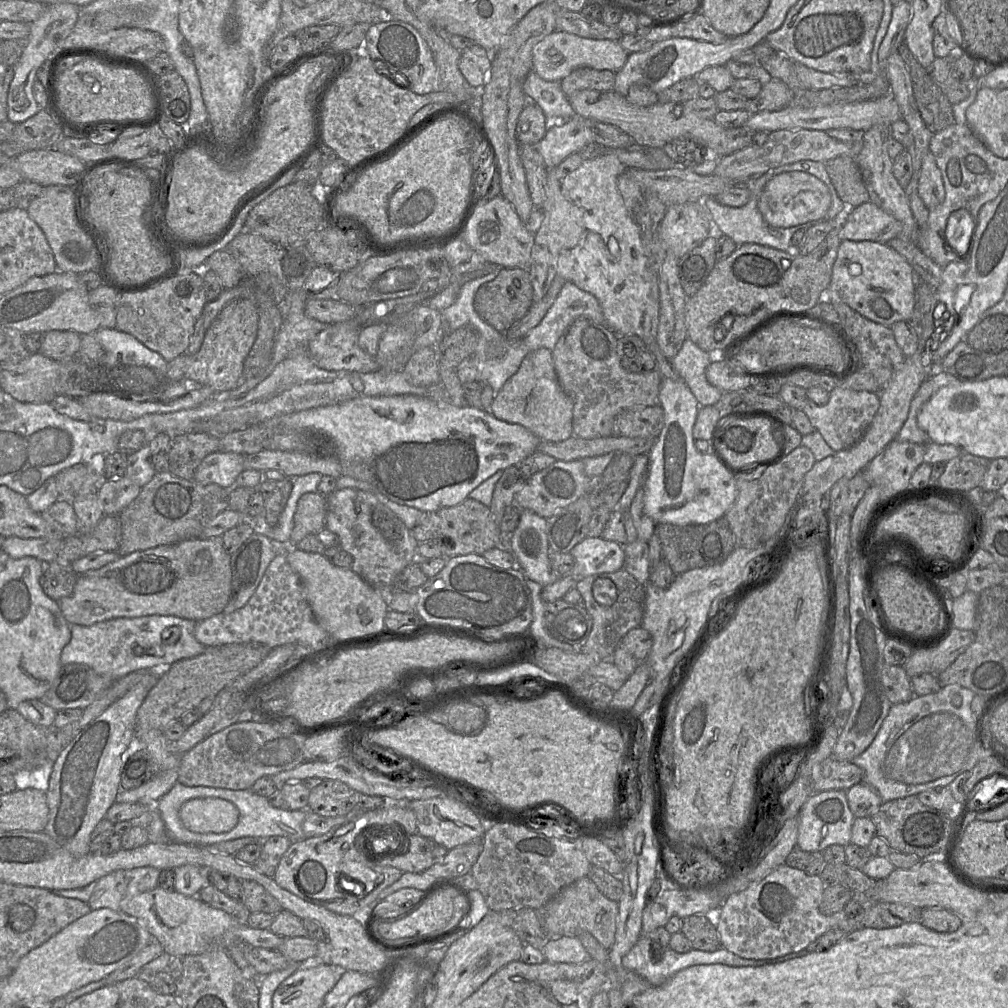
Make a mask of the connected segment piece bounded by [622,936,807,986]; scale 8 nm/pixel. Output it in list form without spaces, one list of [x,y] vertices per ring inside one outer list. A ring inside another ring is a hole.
[[[640,936],[636,944],[631,948],[631,950],[622,958],[622,966],[627,970],[633,971],[647,980],[652,986],[659,986],[664,984],[669,978],[674,974],[695,965],[705,965],[705,964],[724,964],[727,966],[734,967],[760,967],[765,965],[773,965],[783,963],[785,961],[800,958],[807,955],[807,949],[804,948],[799,952],[792,952],[784,956],[779,956],[770,959],[746,959],[739,957],[732,952],[726,950],[725,948],[719,948],[713,952],[701,951],[691,948],[690,951],[686,953],[678,953],[671,948],[666,948],[663,950],[662,954],[655,954],[652,948],[652,941],[648,936]]]

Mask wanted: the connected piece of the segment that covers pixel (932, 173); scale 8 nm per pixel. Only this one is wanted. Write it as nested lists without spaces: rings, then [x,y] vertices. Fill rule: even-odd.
[[[931,151],[923,157],[917,190],[919,197],[928,210],[937,207],[945,199],[941,171]]]

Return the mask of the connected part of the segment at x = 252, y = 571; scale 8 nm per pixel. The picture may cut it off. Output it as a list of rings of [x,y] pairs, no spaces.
[[[254,533],[233,554],[231,554],[232,596],[224,608],[224,613],[232,613],[243,607],[257,589],[271,561],[281,553],[290,550],[289,545],[276,542],[265,535]]]

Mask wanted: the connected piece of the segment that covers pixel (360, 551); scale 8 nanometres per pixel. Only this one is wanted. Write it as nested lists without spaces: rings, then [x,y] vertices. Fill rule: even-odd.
[[[344,488],[333,491],[326,500],[325,528],[338,536],[339,546],[353,558],[351,570],[367,583],[393,585],[399,573],[418,560],[419,542],[411,530],[373,494]]]

